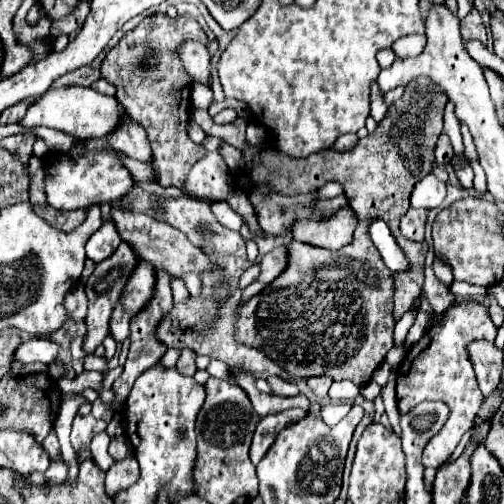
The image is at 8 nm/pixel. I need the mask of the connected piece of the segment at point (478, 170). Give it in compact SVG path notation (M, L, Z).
M469 162L469 164L471 164L471 168L473 168L473 172L475 172L475 186L473 186L473 188L475 188L477 192L485 194L485 192L487 192L487 176L485 176L481 164L479 164L479 162Z

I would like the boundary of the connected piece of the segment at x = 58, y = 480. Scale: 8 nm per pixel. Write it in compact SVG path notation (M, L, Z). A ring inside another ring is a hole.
M51 460L49 470L43 472L41 476L43 476L43 480L45 480L43 484L49 484L49 486L53 486L53 484L63 484L65 478L67 478L67 464L65 464L65 462Z

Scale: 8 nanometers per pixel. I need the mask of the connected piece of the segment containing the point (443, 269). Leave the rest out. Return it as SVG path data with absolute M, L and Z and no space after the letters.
M437 256L435 258L435 274L439 276L439 280L443 280L447 286L451 286L451 282L453 282L453 274L451 274L451 266L441 258L441 256Z

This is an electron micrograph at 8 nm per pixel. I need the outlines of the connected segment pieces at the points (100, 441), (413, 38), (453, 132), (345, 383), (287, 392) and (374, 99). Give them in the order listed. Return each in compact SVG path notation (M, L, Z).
M107 432L97 434L97 436L93 438L93 442L91 442L93 462L95 462L103 472L107 472L111 464L113 464L113 458L109 456L109 442L111 442L111 438L107 436Z
M411 34L411 36L403 36L401 40L397 40L393 44L393 52L397 58L405 60L405 58L415 58L423 52L425 48L425 36L421 34Z
M447 104L445 106L445 114L443 114L443 122L445 122L445 134L451 138L451 144L453 144L453 150L457 154L463 154L463 140L461 140L461 122L459 118L455 116L455 110L453 110L453 104Z
M341 380L341 382L333 382L329 388L329 398L333 402L341 402L341 400L355 400L355 396L359 394L359 386L355 386L349 380Z
M269 378L267 382L269 382L273 394L279 394L279 396L295 396L295 394L299 394L299 388L293 382L287 382L283 378Z
M373 82L373 96L371 96L370 102L370 115L374 118L376 122L381 122L387 114L388 106L385 106L383 102L383 94L379 92L377 88L377 82Z

